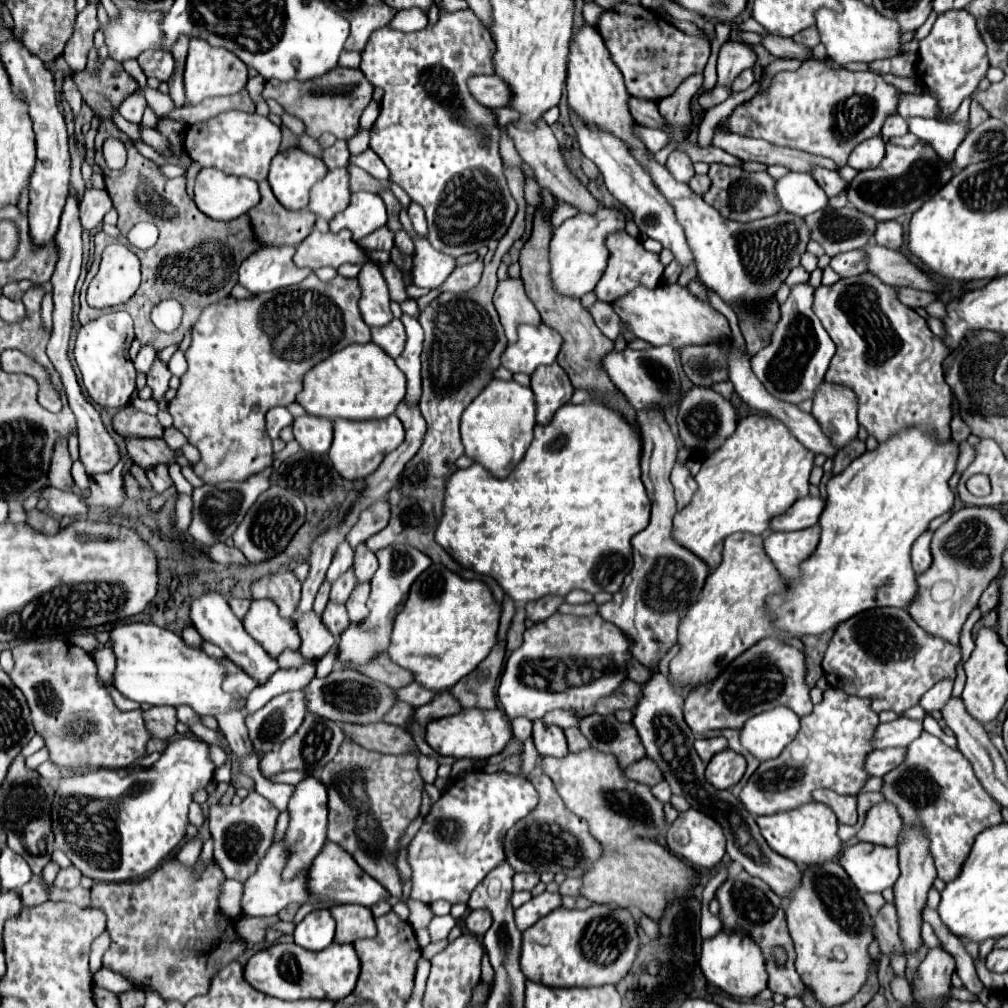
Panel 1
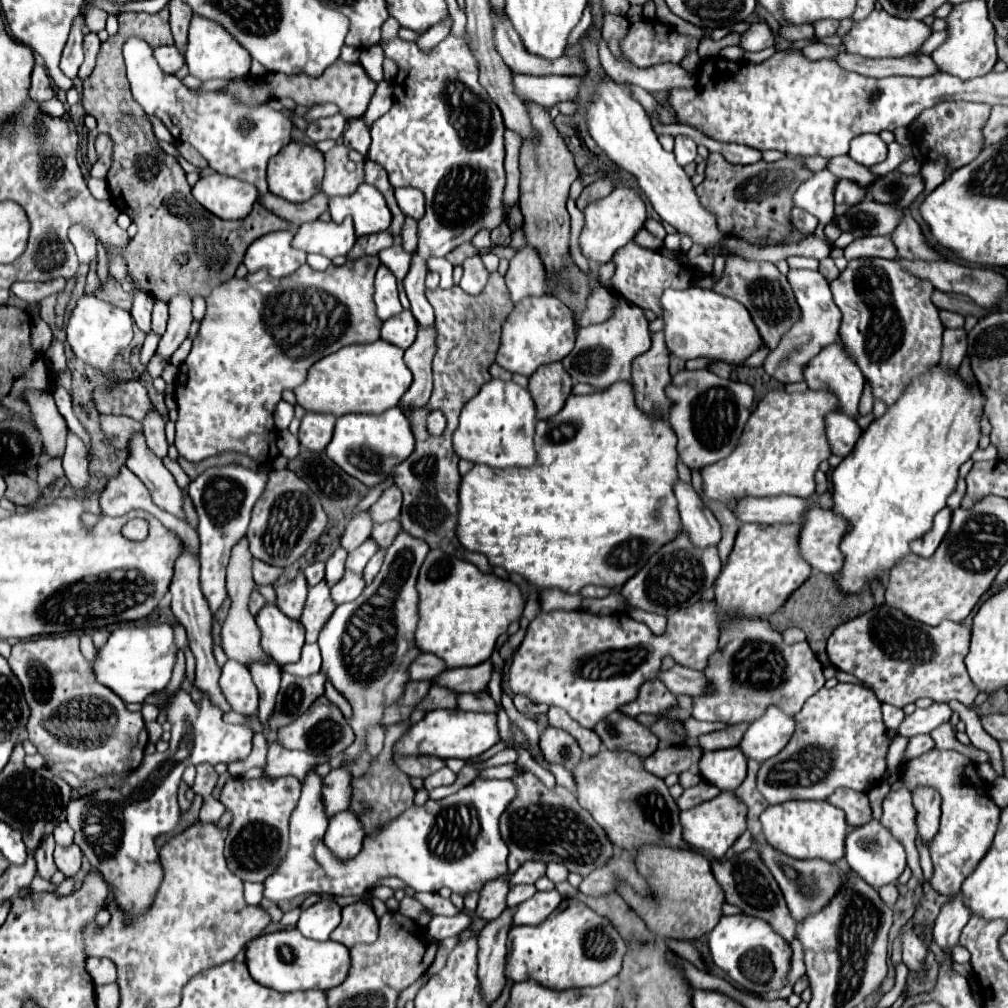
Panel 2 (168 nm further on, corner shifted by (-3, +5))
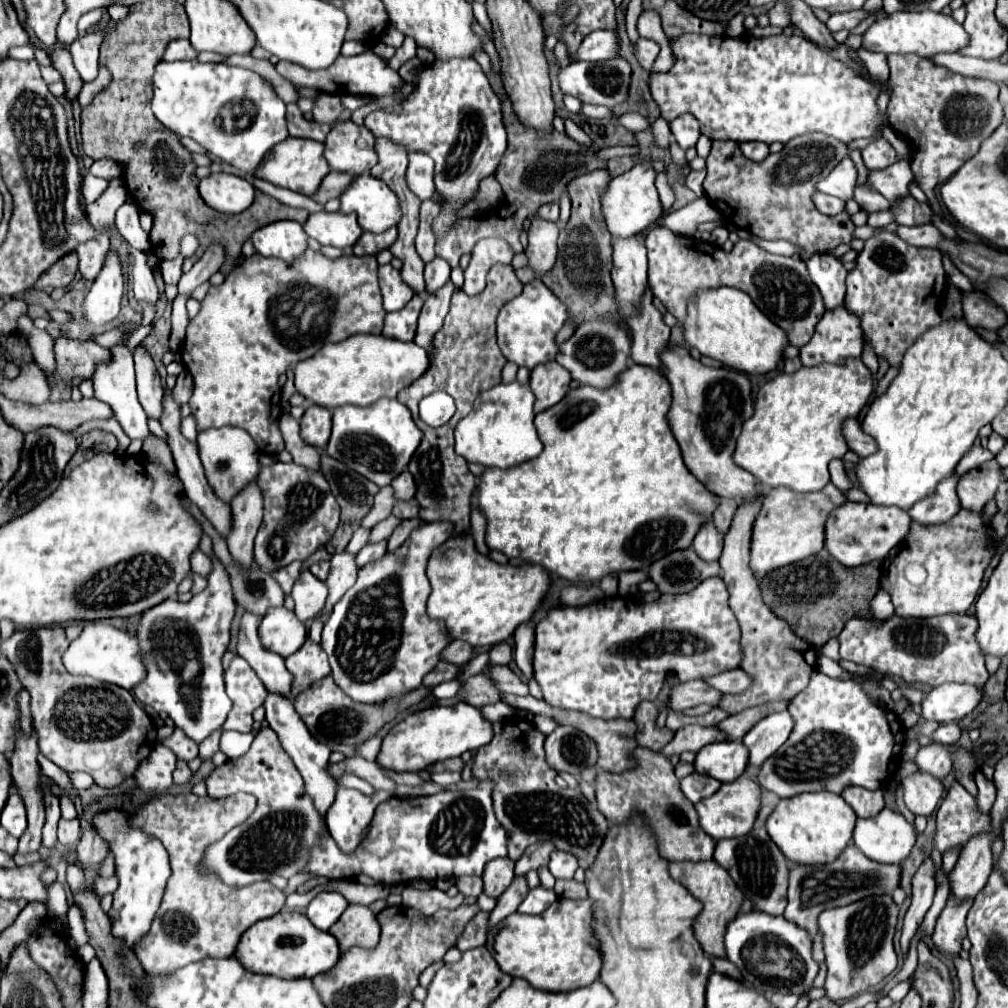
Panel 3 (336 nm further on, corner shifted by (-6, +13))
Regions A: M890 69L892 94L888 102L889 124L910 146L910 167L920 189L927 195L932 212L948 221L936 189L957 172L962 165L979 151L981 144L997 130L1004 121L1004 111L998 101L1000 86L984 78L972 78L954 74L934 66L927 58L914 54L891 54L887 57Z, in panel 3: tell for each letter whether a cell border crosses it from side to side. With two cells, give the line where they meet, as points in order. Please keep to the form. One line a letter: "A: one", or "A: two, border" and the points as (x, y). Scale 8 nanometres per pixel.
A: one

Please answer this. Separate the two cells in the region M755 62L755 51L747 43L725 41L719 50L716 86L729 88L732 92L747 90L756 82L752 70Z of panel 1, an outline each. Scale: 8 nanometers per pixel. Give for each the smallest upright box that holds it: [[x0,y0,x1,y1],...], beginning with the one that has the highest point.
[[717,41,756,90],[732,69,756,92]]

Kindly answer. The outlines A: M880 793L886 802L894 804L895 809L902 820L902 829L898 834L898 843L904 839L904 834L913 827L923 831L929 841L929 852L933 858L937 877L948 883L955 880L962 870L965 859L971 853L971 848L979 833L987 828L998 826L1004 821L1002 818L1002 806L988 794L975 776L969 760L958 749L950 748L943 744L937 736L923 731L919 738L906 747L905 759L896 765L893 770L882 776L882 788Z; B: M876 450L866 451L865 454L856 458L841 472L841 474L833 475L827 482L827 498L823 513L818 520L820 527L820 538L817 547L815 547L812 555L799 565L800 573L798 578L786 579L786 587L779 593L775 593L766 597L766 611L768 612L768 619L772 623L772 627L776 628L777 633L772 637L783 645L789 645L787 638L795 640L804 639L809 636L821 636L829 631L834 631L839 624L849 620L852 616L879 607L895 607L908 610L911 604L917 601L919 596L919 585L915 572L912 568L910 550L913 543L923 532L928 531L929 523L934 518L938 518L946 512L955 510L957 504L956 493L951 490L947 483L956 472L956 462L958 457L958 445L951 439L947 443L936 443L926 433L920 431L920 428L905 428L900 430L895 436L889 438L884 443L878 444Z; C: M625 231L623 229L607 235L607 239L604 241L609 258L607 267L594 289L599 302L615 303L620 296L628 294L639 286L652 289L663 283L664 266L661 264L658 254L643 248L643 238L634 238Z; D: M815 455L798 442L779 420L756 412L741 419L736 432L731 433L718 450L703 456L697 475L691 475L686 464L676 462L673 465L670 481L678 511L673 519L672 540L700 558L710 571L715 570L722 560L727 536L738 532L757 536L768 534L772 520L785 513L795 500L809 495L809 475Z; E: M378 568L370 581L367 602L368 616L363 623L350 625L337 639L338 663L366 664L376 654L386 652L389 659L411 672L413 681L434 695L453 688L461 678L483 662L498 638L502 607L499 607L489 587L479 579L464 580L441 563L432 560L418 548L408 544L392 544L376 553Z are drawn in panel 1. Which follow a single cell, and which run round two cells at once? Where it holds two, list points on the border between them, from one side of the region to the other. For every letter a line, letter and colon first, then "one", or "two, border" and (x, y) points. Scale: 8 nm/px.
A: one
B: one
C: one
D: two, border (694, 475), (693, 478), (697, 487), (690, 500), (678, 511)
E: two, border (431, 562), (410, 585), (404, 604), (393, 620), (386, 651)

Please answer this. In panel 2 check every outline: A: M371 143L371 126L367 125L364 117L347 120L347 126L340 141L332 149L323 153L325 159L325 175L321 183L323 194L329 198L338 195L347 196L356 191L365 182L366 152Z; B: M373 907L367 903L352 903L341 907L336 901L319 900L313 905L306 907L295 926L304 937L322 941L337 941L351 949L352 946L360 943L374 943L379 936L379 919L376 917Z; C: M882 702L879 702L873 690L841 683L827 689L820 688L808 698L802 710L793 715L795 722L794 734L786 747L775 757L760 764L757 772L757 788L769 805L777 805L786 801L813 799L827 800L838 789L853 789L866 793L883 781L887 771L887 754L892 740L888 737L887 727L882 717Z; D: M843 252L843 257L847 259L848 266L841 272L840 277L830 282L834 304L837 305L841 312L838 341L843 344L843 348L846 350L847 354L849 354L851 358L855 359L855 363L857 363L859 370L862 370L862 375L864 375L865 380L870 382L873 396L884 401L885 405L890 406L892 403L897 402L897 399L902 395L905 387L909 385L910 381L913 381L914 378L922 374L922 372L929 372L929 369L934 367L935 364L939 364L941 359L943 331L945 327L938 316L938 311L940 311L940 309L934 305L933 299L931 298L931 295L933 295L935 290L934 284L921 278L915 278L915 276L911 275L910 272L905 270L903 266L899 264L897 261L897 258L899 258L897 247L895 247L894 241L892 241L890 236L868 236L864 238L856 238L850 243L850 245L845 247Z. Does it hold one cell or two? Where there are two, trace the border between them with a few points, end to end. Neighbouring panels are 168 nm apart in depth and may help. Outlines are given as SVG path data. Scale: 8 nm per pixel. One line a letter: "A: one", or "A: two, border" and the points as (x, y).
A: two, border (339, 141), (348, 147), (358, 150), (364, 156)
B: two, border (342, 907), (340, 909), (340, 921), (331, 931), (330, 939)
C: one
D: two, border (896, 260), (883, 257), (861, 257), (852, 258), (848, 261)

